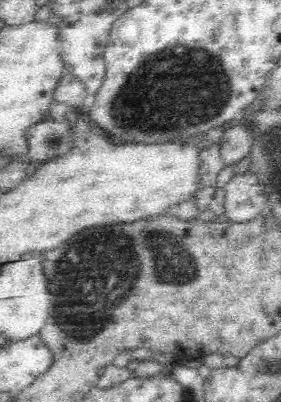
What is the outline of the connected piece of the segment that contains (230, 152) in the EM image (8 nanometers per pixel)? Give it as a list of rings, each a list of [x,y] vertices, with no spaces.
[[[232,126],[223,132],[219,142],[218,157],[222,167],[235,166],[250,152],[253,134],[245,126]]]

